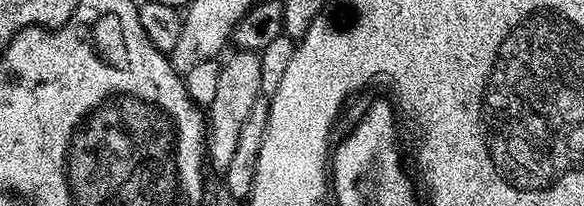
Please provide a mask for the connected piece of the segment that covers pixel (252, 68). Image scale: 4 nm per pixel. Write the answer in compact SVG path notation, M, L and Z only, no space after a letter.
M243 50L233 51L233 56L221 63L218 74L218 90L214 93L214 102L206 108L206 160L216 174L222 174L234 158L234 146L238 146L238 134L254 110L254 102L261 99L260 78L262 66L257 53Z

